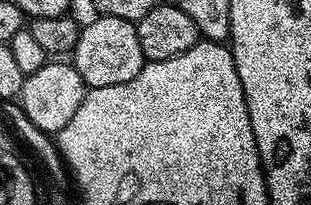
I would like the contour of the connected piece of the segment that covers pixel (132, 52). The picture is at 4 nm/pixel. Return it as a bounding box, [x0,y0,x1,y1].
[70,16,146,89]

